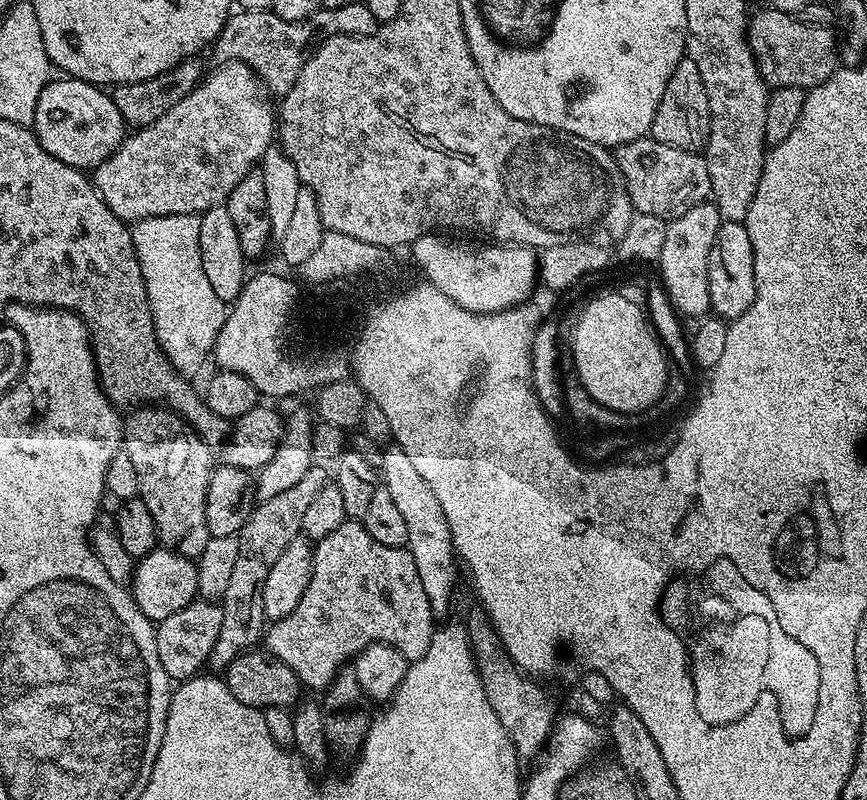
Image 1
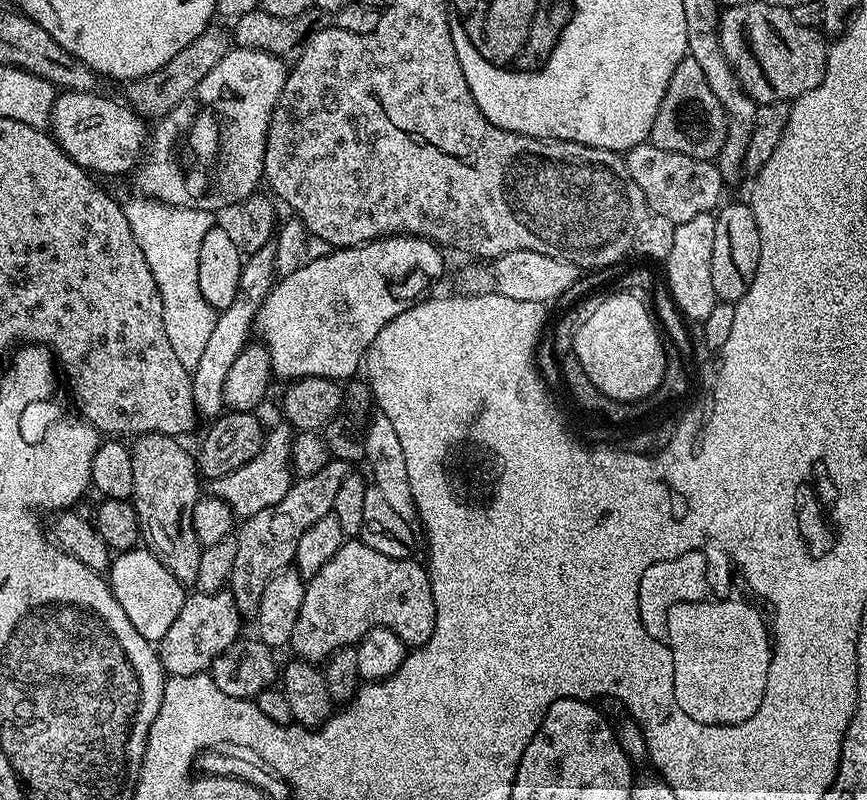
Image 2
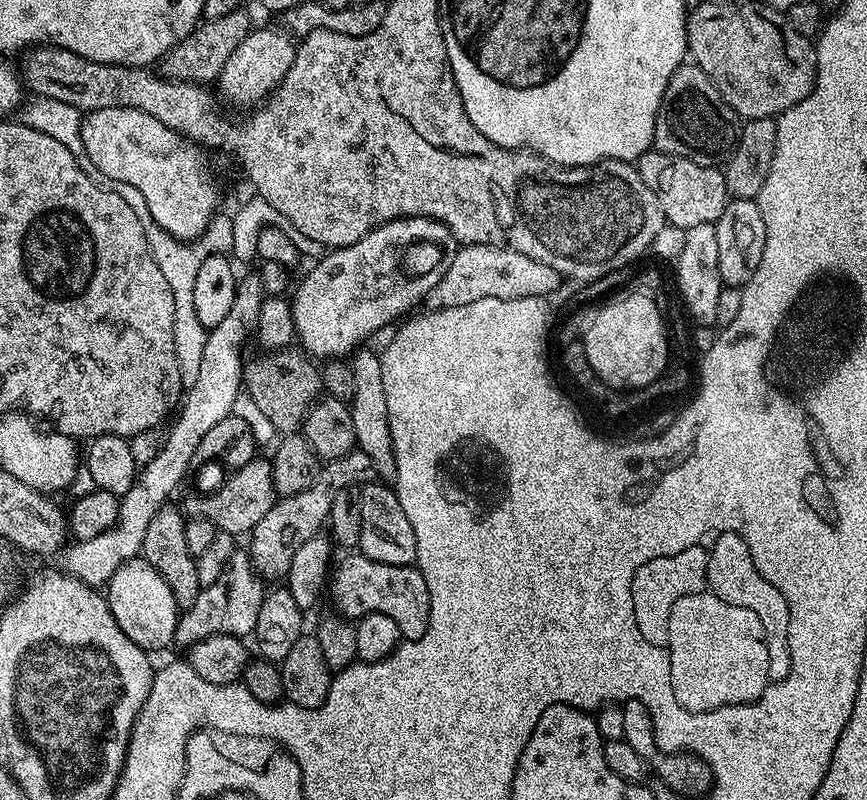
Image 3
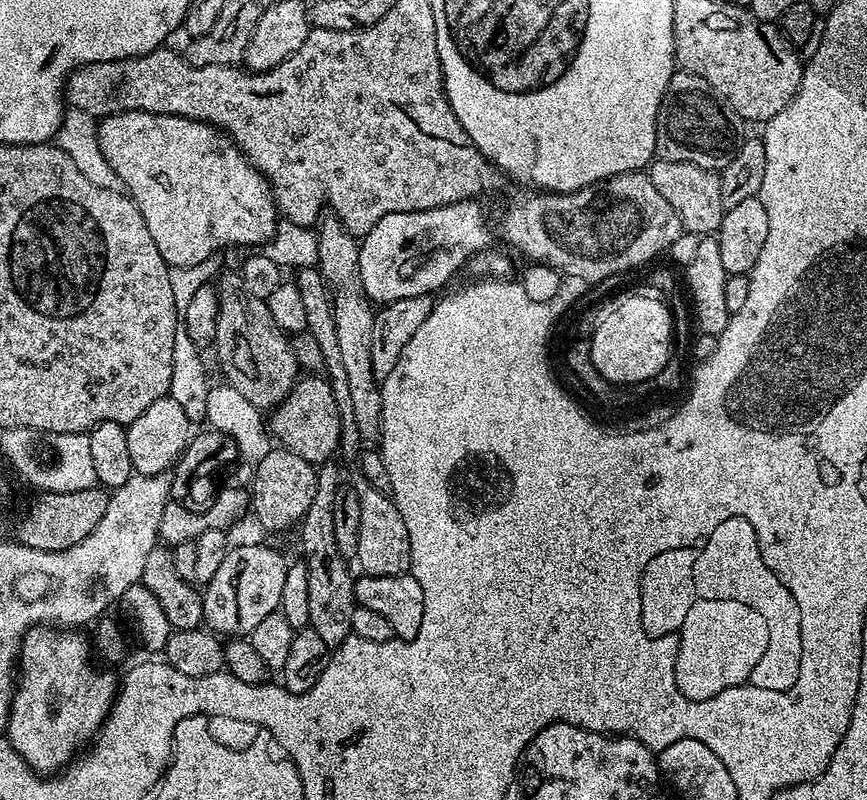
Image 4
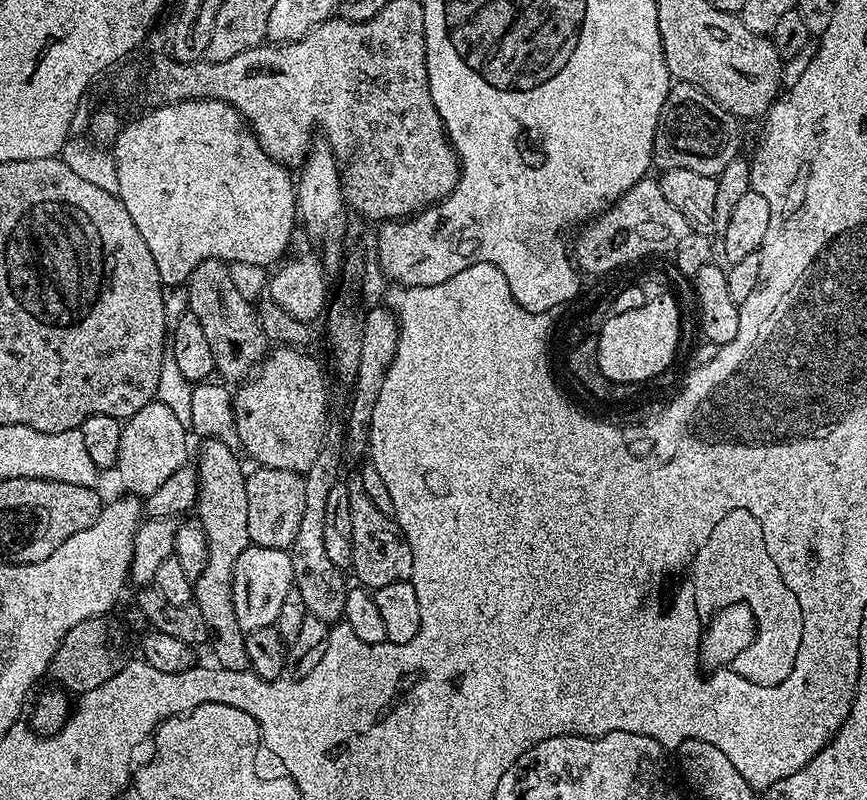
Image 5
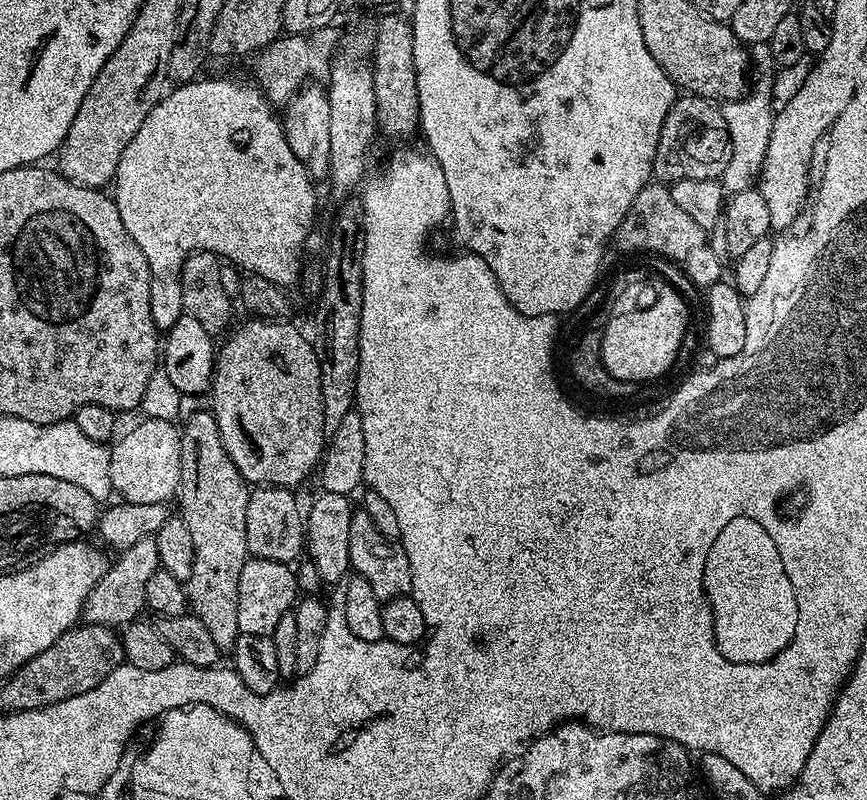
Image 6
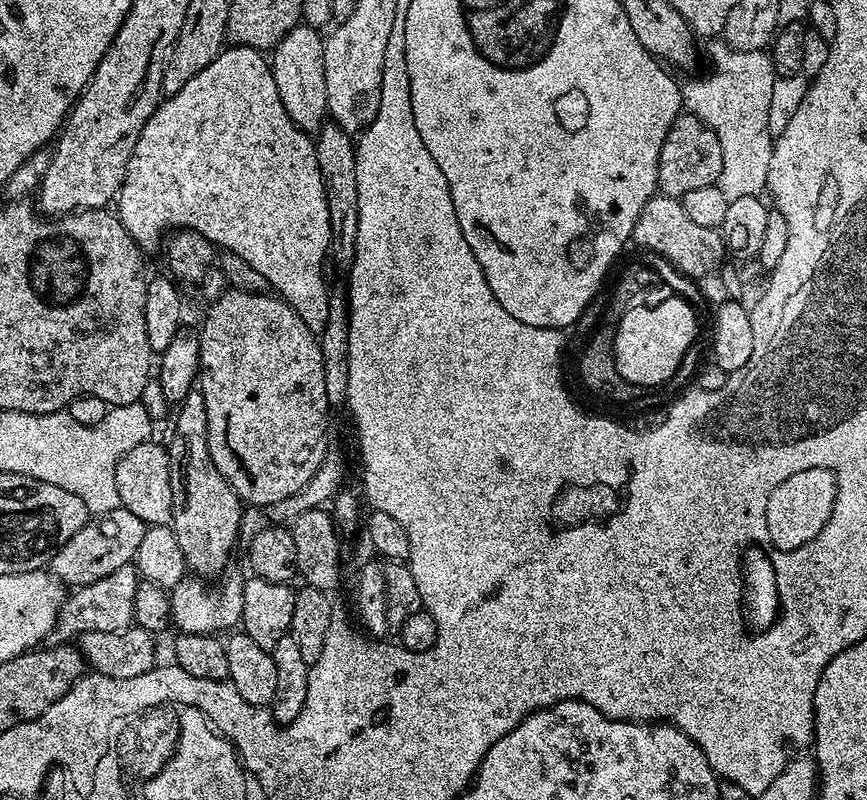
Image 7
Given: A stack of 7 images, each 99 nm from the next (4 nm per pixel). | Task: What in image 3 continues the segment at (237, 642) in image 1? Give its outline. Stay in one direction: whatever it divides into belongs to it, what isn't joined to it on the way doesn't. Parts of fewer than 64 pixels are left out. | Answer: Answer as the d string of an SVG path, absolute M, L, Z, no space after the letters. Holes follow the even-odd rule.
M353 450L342 454L342 458L327 461L321 467L318 478L313 484L306 486L306 490L279 497L247 537L246 551L252 557L256 573L268 582L278 579L279 576L280 579L287 577L290 561L301 548L302 542L306 542L306 538L321 535L322 529L327 525L330 506L334 506L334 494L338 494L338 490L371 484L376 479L373 460L365 452Z

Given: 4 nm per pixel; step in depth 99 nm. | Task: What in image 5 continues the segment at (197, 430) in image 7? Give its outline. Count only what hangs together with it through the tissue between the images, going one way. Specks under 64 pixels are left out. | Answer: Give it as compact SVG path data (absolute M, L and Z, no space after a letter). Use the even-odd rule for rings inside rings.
M205 439L200 448L200 461L194 464L200 478L200 499L194 509L198 523L206 534L208 558L206 570L194 582L194 603L202 610L206 622L208 644L217 665L226 670L250 669L250 657L246 654L246 633L238 622L234 610L232 583L234 582L234 562L238 554L249 546L246 526L246 472L240 469L237 453L220 440Z

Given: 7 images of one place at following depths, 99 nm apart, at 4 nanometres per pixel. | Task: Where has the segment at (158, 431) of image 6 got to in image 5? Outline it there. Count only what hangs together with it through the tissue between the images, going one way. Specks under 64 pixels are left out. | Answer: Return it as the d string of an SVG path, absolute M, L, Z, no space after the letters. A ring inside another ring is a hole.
M157 400L147 403L142 410L138 410L137 414L123 423L122 430L115 469L124 490L131 495L142 498L152 495L170 475L187 463L188 430L180 423L170 406Z

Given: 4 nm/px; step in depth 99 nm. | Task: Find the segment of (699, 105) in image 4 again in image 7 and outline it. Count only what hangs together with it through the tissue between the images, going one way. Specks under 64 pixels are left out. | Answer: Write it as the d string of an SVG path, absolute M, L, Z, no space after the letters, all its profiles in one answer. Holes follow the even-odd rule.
M685 111L677 116L675 122L670 126L670 130L666 134L666 142L662 142L662 154L658 158L658 182L657 189L663 195L682 197L690 194L690 190L694 190L701 186L710 186L717 183L722 174L722 142L718 142L718 134L714 134L714 130L710 128L694 113Z

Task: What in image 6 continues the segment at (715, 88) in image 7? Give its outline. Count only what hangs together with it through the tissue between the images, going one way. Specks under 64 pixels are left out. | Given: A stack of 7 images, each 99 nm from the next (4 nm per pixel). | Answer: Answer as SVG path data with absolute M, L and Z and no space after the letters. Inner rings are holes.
M769 43L751 45L750 68L754 73L754 79L748 91L736 100L727 101L722 108L726 118L726 130L730 130L732 143L730 162L726 162L726 170L722 177L725 193L728 194L757 187L766 158L766 146L770 146L770 130L774 119L772 84L775 82L778 67L771 56Z

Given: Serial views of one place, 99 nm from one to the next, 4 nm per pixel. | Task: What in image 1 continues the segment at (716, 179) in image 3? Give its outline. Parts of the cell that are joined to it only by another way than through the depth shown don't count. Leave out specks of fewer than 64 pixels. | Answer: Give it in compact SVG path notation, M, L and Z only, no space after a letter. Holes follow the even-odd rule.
M646 135L639 140L619 144L614 155L632 207L639 214L654 214L670 221L709 199L712 190L710 170L706 170L706 162L700 152L678 150L678 146L666 146Z

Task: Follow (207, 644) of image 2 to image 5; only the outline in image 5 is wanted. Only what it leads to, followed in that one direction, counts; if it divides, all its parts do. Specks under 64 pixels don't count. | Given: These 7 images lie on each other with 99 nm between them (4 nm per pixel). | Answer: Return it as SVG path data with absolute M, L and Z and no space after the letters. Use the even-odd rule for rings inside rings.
M249 543L242 554L238 554L238 562L234 562L234 582L232 597L234 610L238 614L238 622L245 633L259 628L273 627L282 611L282 601L286 594L294 591L291 570L291 554L283 548L267 548Z

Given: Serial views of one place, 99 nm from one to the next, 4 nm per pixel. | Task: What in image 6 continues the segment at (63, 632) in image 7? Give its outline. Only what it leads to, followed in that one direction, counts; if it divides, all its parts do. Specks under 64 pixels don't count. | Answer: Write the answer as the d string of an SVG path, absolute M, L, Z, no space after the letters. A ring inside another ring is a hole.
M147 536L140 541L134 542L124 552L119 553L109 563L106 574L94 586L84 603L82 620L85 624L101 624L107 628L119 629L121 626L127 626L137 619L136 616L141 611L145 611L146 605L146 582L150 582L150 574L154 574L160 567L158 558L158 546L153 537Z

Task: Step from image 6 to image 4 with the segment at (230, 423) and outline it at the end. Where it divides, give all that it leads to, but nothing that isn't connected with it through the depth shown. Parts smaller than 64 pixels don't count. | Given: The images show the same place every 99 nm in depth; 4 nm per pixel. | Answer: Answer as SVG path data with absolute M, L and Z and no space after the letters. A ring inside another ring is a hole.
M301 375L288 397L271 409L270 416L270 432L279 447L317 466L331 461L337 455L340 447L338 402L334 402L334 390L330 390L330 382L323 375Z

